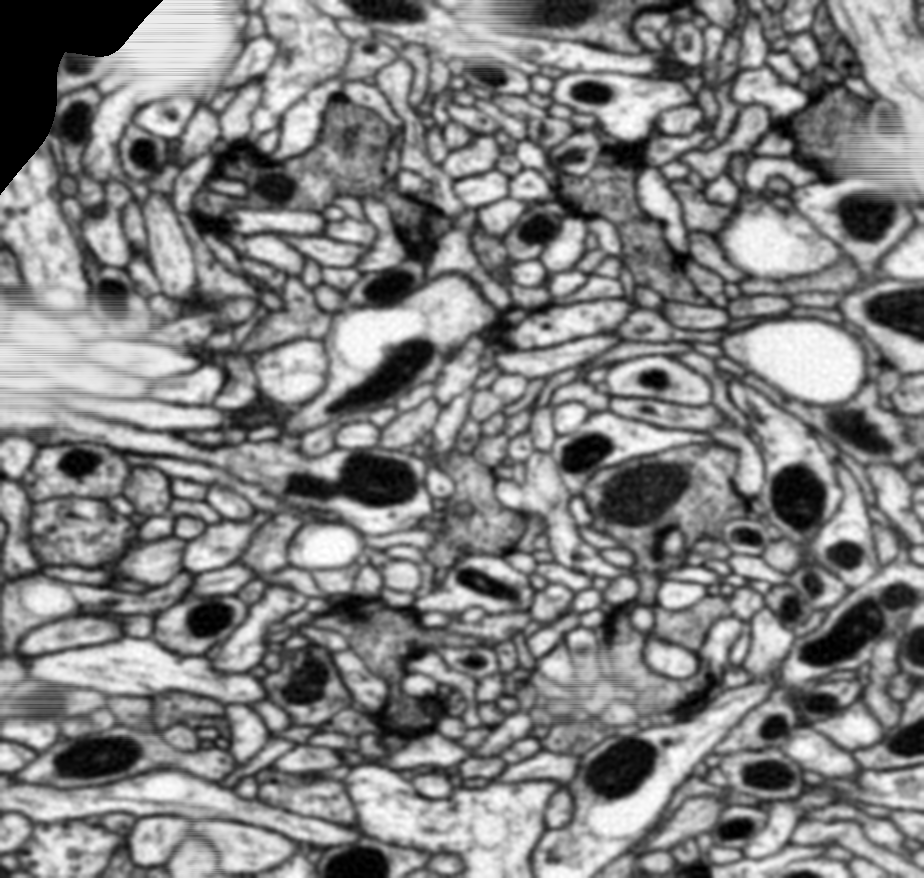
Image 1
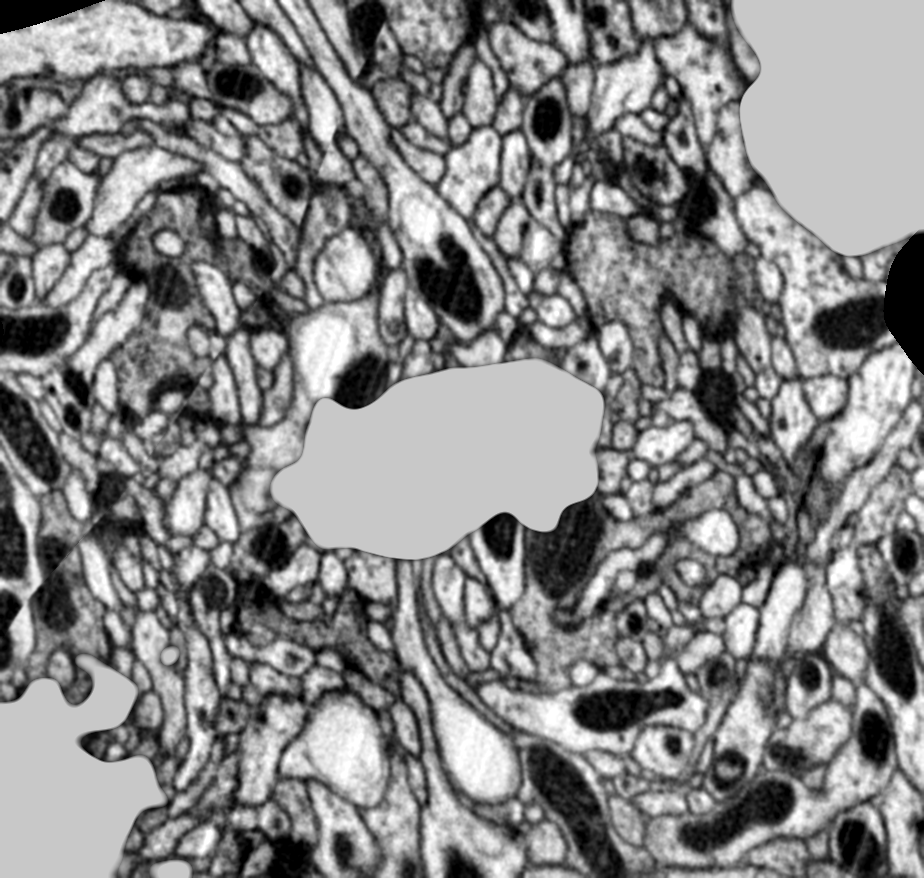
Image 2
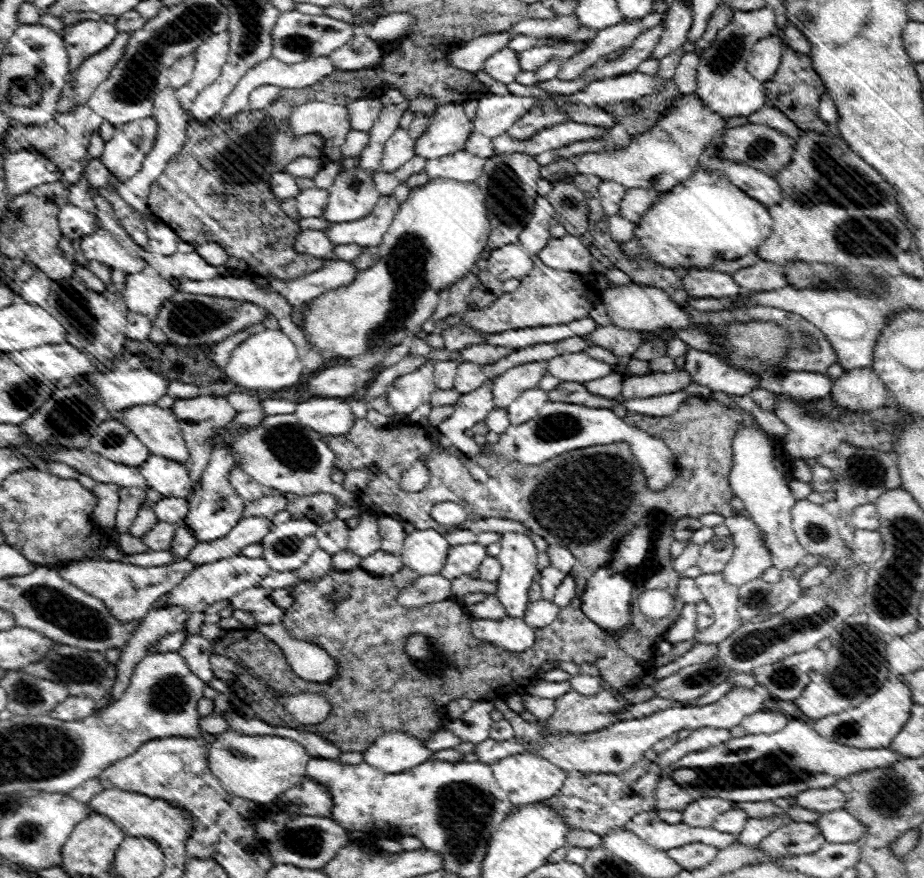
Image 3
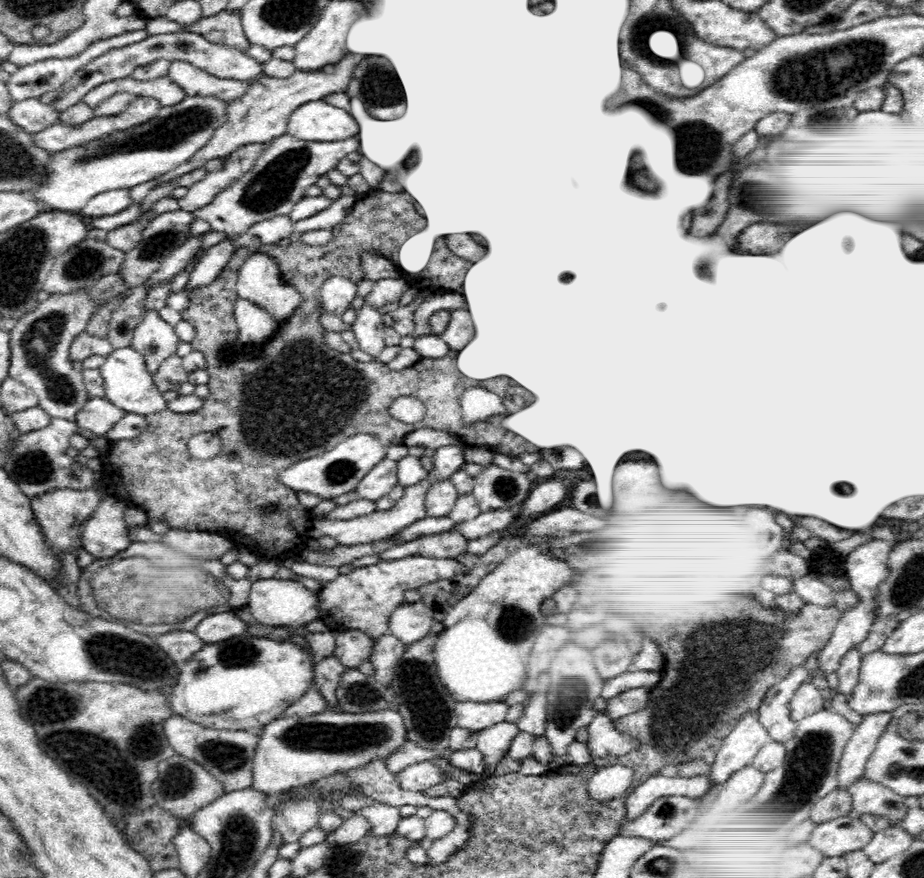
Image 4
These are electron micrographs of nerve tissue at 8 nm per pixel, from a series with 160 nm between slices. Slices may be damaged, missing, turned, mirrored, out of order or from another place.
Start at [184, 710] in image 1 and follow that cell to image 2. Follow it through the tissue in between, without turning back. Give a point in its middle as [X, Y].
[615, 38]

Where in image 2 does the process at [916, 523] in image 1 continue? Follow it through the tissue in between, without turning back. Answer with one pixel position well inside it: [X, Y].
[655, 805]

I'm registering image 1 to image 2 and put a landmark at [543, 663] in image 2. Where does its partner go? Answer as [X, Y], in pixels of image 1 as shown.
[734, 451]

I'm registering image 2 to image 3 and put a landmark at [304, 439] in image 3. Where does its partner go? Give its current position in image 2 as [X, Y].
[434, 289]

